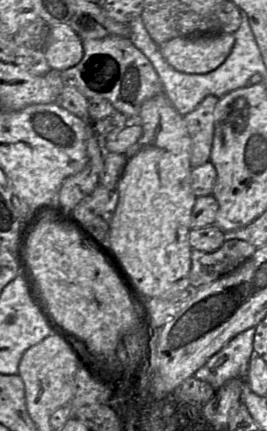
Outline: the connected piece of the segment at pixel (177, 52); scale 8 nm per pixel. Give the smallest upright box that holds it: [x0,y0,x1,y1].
[159,33,234,74]

